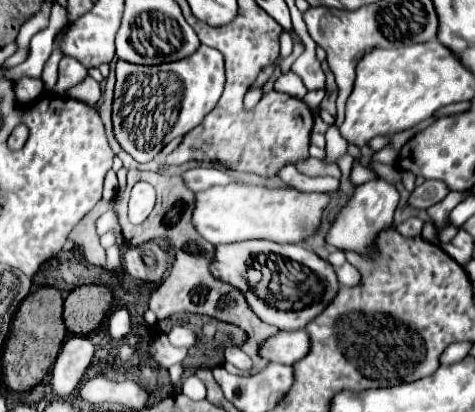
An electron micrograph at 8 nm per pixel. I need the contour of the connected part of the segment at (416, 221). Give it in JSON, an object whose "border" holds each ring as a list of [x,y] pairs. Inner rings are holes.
{"border":[[[408,218],[406,222],[402,222],[400,226],[396,226],[396,230],[406,236],[406,238],[414,238],[414,236],[420,235],[422,233],[422,227],[424,222],[420,218]]]}

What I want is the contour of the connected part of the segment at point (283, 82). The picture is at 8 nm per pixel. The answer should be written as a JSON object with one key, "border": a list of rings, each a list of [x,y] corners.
{"border":[[[292,72],[282,74],[282,76],[276,80],[274,89],[299,99],[303,99],[306,92],[308,92],[306,86],[302,84],[302,80],[300,80],[296,74],[292,74]]]}

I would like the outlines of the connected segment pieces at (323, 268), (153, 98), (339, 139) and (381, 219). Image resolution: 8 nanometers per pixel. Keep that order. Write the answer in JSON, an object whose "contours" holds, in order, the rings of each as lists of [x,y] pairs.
{"contours":[[[[246,240],[246,242],[228,244],[228,246],[220,244],[220,246],[216,246],[212,272],[216,278],[242,290],[250,308],[266,324],[272,324],[286,332],[304,330],[306,324],[310,324],[310,320],[314,320],[314,316],[320,316],[322,310],[328,308],[330,300],[334,300],[334,296],[338,294],[338,288],[340,288],[334,266],[330,262],[322,260],[316,252],[304,248],[302,244],[276,244],[270,240]]],[[[204,44],[188,58],[158,66],[118,60],[112,104],[112,124],[118,144],[140,164],[154,160],[170,140],[188,134],[216,108],[224,92],[224,80],[224,56]]],[[[330,126],[326,132],[326,158],[324,164],[336,164],[348,152],[348,140],[340,134],[336,126]]],[[[370,180],[366,184],[360,184],[354,192],[354,196],[348,200],[346,208],[336,216],[334,226],[330,228],[326,240],[340,248],[340,250],[354,250],[354,252],[366,252],[368,246],[374,244],[380,230],[388,228],[392,224],[394,210],[398,206],[398,190],[386,182],[386,180]]]]}

